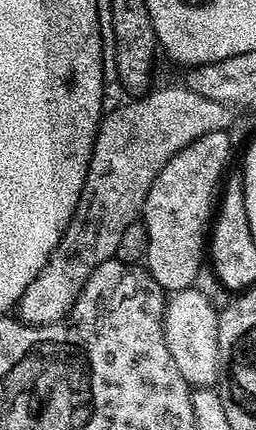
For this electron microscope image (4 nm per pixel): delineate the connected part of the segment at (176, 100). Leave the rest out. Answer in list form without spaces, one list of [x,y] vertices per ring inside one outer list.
[[[185,86],[157,88],[103,115],[93,137],[94,150],[89,153],[86,181],[78,199],[78,208],[66,223],[64,234],[60,242],[56,242],[48,262],[44,262],[36,278],[28,282],[24,294],[18,299],[17,319],[23,320],[26,324],[60,322],[60,318],[64,318],[68,310],[72,310],[76,298],[80,298],[80,290],[84,290],[84,282],[88,282],[92,270],[96,270],[96,266],[104,262],[113,260],[116,246],[120,246],[120,238],[124,230],[128,230],[128,226],[139,223],[146,195],[156,174],[160,174],[166,163],[196,138],[200,138],[206,132],[224,132],[231,127],[229,124],[234,120],[233,114],[230,113],[233,112],[231,105],[221,104],[212,98],[204,98],[204,94],[196,94]]]

